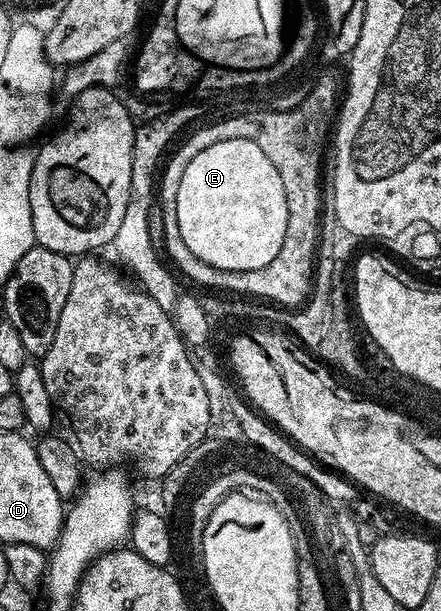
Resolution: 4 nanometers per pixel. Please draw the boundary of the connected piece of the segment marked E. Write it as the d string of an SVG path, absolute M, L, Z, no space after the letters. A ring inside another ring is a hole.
M255 138L231 139L230 141L218 141L218 145L210 145L210 149L202 149L190 165L186 165L186 173L182 173L182 181L178 185L178 229L182 233L182 241L190 248L190 253L204 259L207 265L216 269L226 268L254 268L266 265L269 259L277 256L282 249L282 237L286 237L286 193L282 193L282 177L278 177L278 169L266 158L266 153L258 149Z

